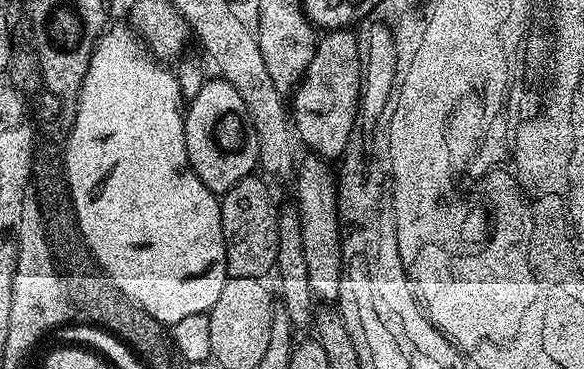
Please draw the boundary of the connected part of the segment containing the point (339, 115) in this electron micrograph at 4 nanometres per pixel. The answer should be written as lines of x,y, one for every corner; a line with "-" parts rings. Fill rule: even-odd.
336,28
327,31
325,35
319,39
318,46
314,51
312,56
312,62
308,64
308,70
305,76
302,77
300,83
298,83
297,88
294,89
292,93
292,99
294,99
294,104
292,100
292,128
296,133
297,139
303,142
309,147
307,148
311,153
321,156
325,160
330,160
336,155
336,152
342,148
344,140
347,140
349,136
354,135
354,125
358,123
358,109
360,107
360,101
362,99
363,92
363,71
362,71
362,51
358,45
358,32
351,30
350,28

